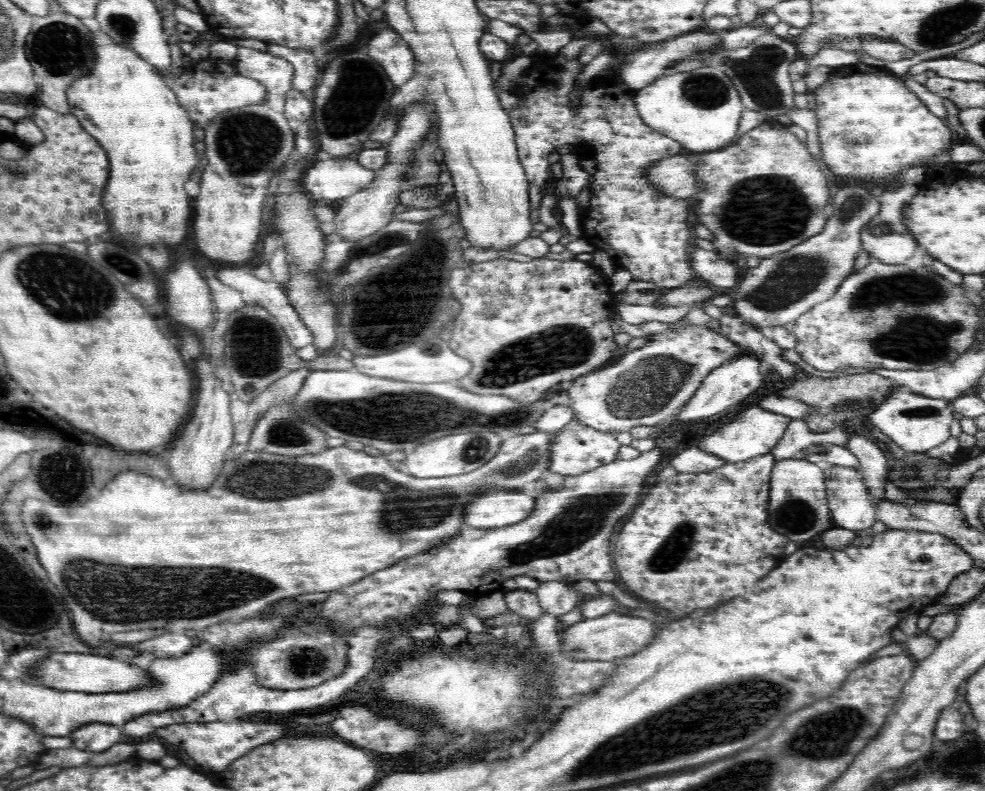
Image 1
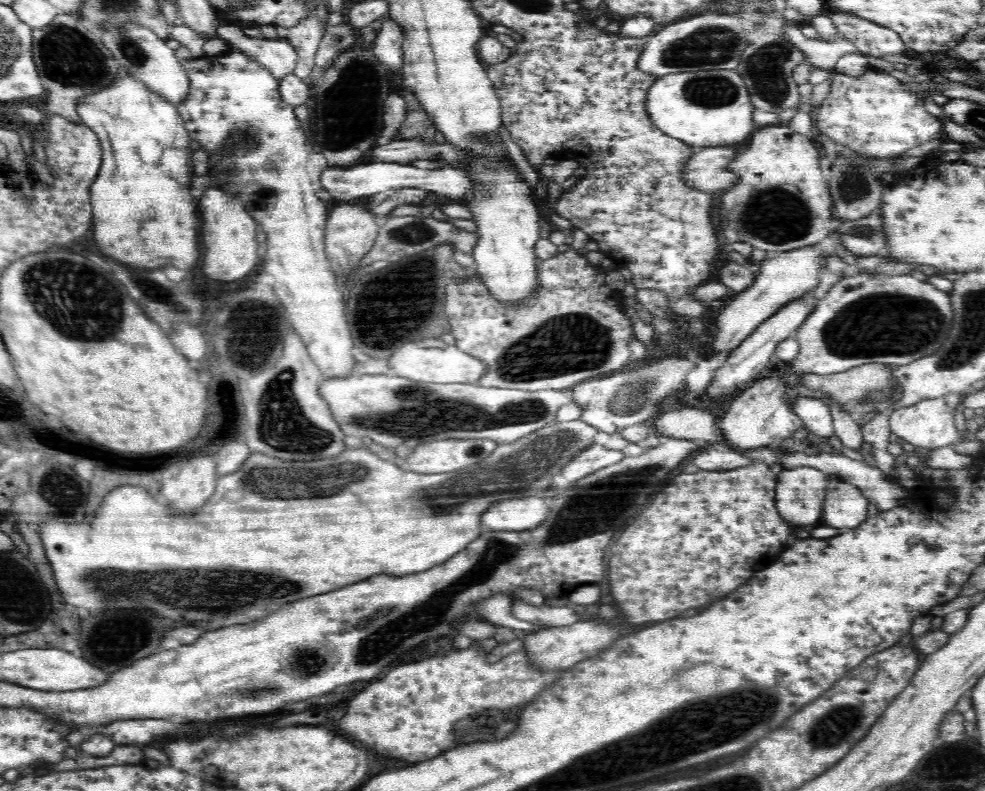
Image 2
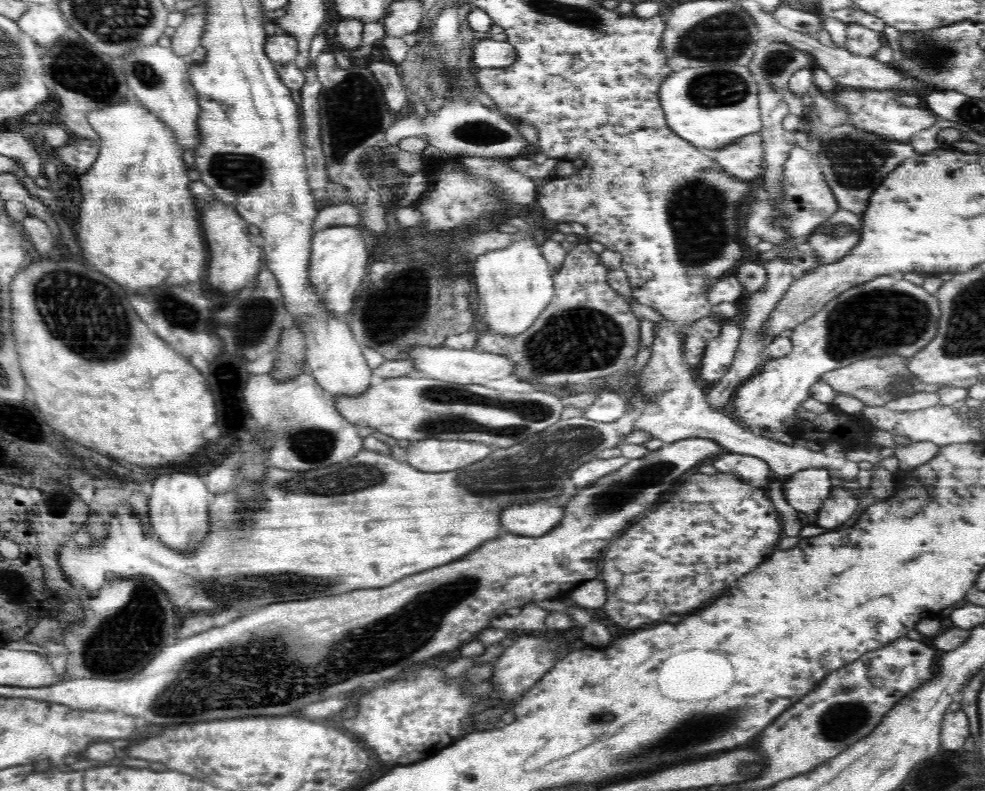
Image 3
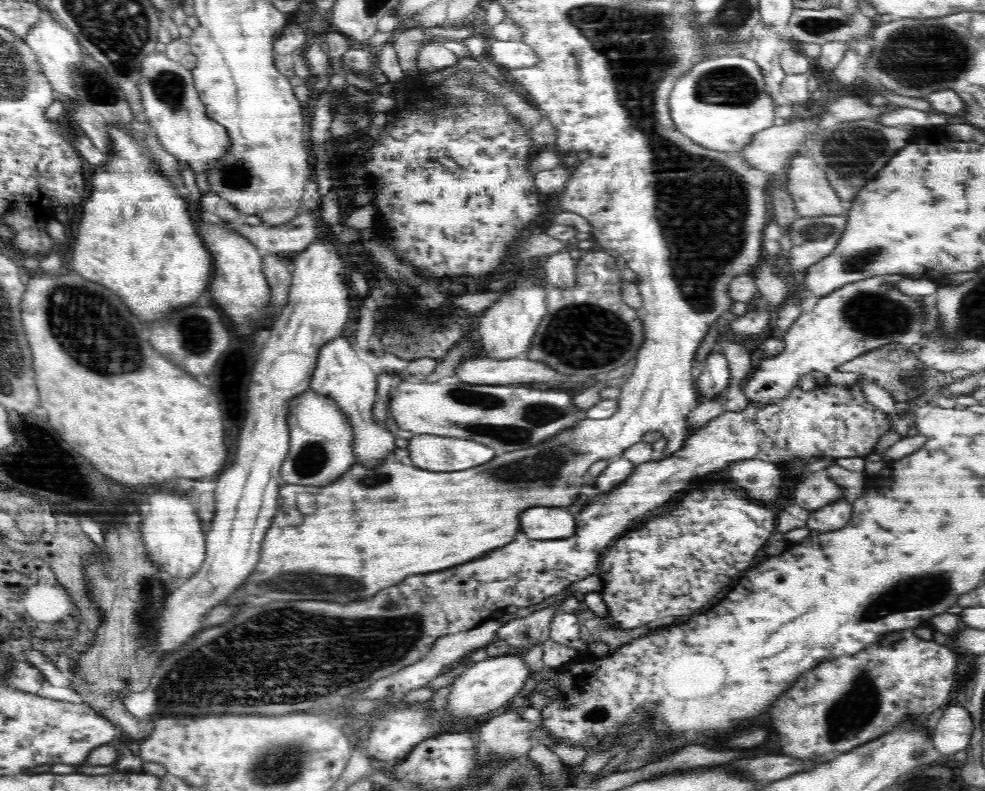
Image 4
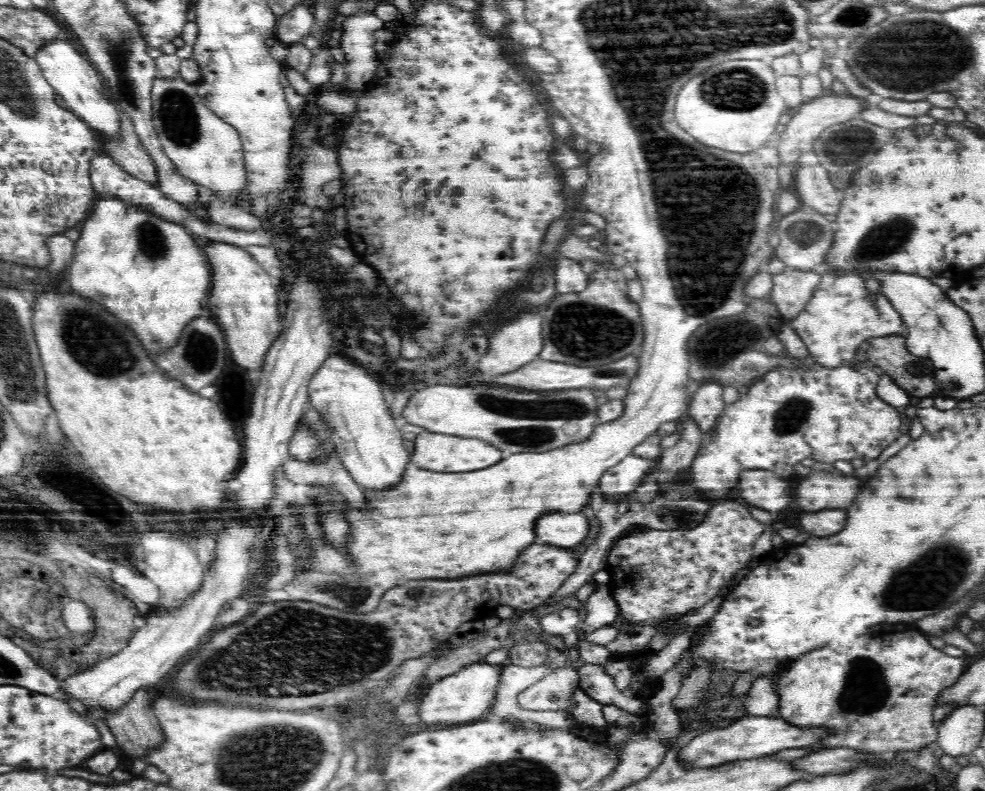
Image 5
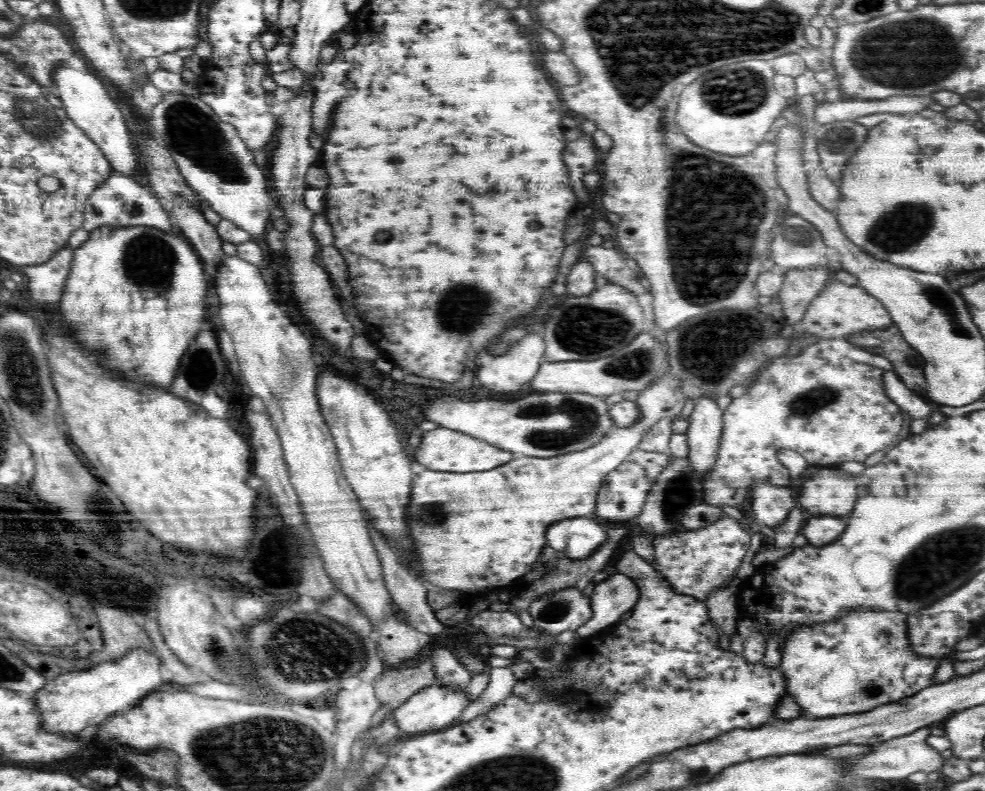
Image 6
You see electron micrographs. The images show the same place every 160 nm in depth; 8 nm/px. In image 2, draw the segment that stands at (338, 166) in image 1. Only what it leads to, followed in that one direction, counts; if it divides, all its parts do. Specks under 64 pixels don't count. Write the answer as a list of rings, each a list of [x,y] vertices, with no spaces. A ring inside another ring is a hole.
[[[378,161],[358,163],[349,167],[328,166],[322,171],[320,180],[322,188],[325,188],[334,199],[342,203],[356,201],[371,194],[378,194],[378,192],[396,188],[418,188],[464,201],[475,185],[475,182],[469,176],[469,172],[460,165],[450,165],[450,167],[444,167],[443,169],[420,169],[411,164]]]

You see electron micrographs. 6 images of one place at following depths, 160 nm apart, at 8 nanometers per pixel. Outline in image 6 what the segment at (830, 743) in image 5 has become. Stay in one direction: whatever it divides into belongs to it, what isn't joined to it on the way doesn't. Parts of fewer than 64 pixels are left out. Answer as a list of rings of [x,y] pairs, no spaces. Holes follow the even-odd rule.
[[[850,610],[842,616],[838,616],[836,620],[832,622],[820,622],[820,624],[806,624],[806,626],[800,626],[796,630],[792,630],[787,634],[782,641],[781,648],[781,663],[779,669],[782,671],[783,680],[787,686],[787,694],[790,695],[796,703],[798,703],[801,714],[812,718],[827,718],[832,716],[842,716],[844,714],[862,714],[862,712],[870,712],[878,706],[884,706],[886,704],[896,703],[899,700],[908,698],[908,696],[914,696],[916,692],[924,690],[934,685],[934,674],[936,674],[936,668],[938,668],[939,659],[932,657],[926,657],[916,653],[910,649],[910,639],[908,639],[907,631],[907,614],[904,612],[884,612],[883,610]]]

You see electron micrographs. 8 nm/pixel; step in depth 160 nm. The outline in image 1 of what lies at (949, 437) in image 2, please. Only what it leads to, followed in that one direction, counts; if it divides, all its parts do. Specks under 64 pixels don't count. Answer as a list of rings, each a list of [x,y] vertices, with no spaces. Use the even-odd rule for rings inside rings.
[[[898,386],[868,416],[868,429],[876,428],[878,433],[882,432],[906,452],[925,453],[950,438],[950,425],[955,417],[957,415],[951,406],[951,401],[928,398],[906,387]]]

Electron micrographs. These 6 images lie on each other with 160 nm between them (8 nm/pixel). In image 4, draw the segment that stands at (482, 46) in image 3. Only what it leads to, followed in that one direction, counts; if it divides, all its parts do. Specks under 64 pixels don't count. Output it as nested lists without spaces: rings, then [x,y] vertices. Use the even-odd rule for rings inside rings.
[[[492,41],[488,54],[490,54],[492,62],[502,70],[504,68],[526,68],[538,60],[538,55],[532,48],[520,41]]]

